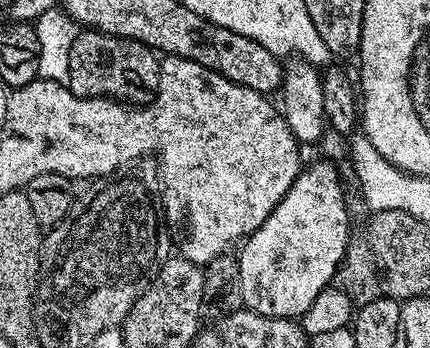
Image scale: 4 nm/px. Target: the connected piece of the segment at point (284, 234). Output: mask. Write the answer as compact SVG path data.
M324 160L309 168L307 165L286 190L282 202L274 206L270 218L239 249L243 307L260 316L277 316L279 320L304 316L314 298L337 279L350 239L348 222L348 200L335 166Z

